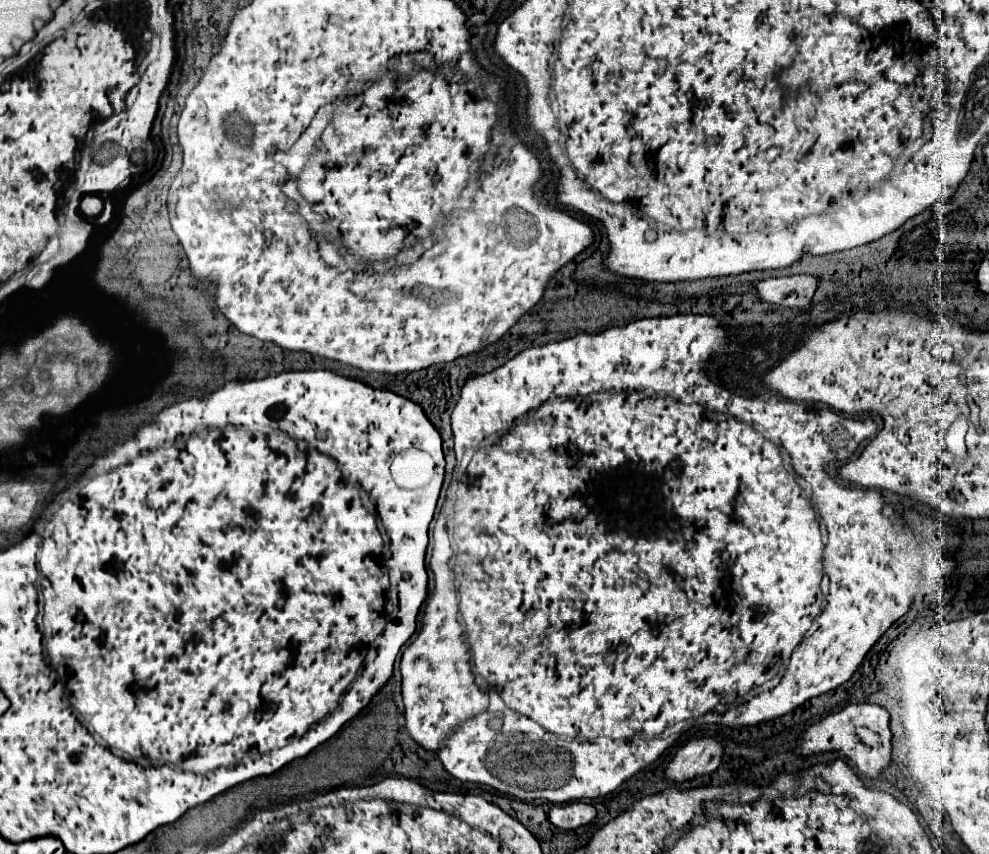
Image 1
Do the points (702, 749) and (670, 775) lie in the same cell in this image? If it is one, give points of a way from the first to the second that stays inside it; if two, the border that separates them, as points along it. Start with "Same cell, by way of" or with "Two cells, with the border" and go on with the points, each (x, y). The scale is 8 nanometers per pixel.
Same cell, by way of (687, 764)

